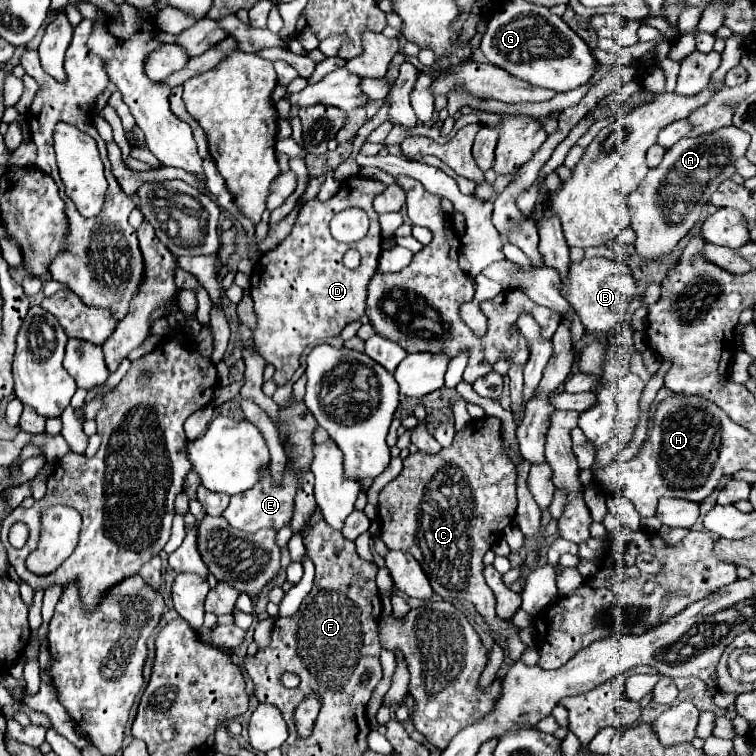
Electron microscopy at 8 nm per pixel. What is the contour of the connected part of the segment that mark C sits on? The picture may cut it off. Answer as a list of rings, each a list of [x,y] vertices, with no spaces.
[[[479,418],[479,420],[471,420],[469,426],[459,432],[453,440],[453,444],[449,448],[443,448],[437,456],[431,456],[431,454],[425,454],[425,452],[415,452],[415,454],[409,454],[405,460],[403,460],[403,470],[401,474],[389,482],[381,492],[379,492],[379,522],[381,522],[381,540],[387,544],[389,550],[405,550],[409,554],[413,554],[413,558],[421,564],[425,576],[429,578],[431,582],[431,588],[445,600],[469,600],[475,604],[477,612],[483,614],[487,618],[487,622],[491,624],[491,630],[497,630],[505,636],[509,636],[507,640],[507,648],[509,648],[509,656],[513,660],[519,660],[519,656],[527,650],[527,644],[523,644],[515,632],[515,628],[511,628],[507,622],[499,620],[497,614],[495,614],[495,596],[491,592],[491,588],[487,586],[485,578],[483,578],[483,556],[485,552],[493,546],[493,542],[499,542],[501,536],[503,536],[503,530],[505,526],[509,526],[515,518],[515,508],[517,508],[517,494],[515,494],[515,488],[517,488],[517,474],[515,474],[515,466],[513,462],[505,456],[505,450],[503,450],[503,440],[501,440],[501,422],[497,418]]]

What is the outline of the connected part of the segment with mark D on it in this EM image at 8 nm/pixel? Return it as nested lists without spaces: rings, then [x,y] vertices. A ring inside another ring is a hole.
[[[353,176],[343,180],[339,192],[327,200],[309,200],[303,204],[299,218],[291,234],[275,248],[265,252],[253,268],[251,276],[251,296],[257,314],[257,328],[253,332],[257,352],[275,366],[273,380],[277,386],[291,380],[293,372],[299,368],[299,358],[303,350],[311,344],[321,344],[321,340],[339,334],[345,324],[359,320],[365,314],[365,292],[369,280],[377,272],[377,260],[381,254],[381,228],[377,212],[373,212],[373,198],[381,194],[387,186],[375,178]],[[359,206],[371,218],[371,228],[363,240],[353,244],[337,242],[329,232],[329,222],[335,212]],[[349,248],[357,248],[361,254],[361,264],[355,270],[343,266],[343,254]]]

